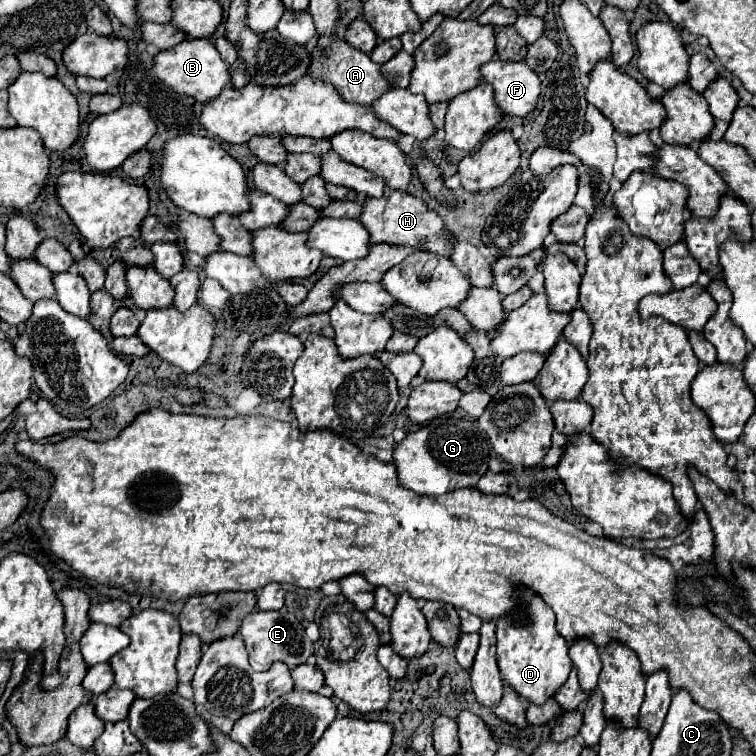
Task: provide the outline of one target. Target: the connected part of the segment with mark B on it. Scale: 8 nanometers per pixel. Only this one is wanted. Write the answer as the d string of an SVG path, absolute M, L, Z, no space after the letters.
M187 38L169 50L161 50L159 54L153 56L151 70L173 92L193 96L199 102L213 100L225 86L229 86L229 64L221 60L219 52L215 50L215 44L207 38L197 38L197 40Z

